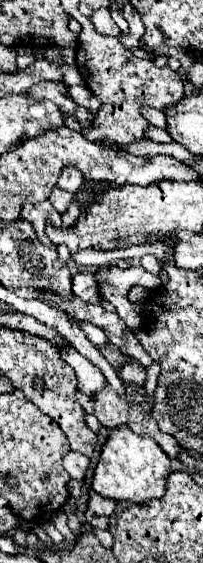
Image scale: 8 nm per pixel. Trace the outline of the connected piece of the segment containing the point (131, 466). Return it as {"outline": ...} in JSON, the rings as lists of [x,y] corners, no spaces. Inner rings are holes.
{"outline":[[[120,426],[110,434],[108,442],[104,444],[102,456],[94,470],[92,490],[116,502],[130,500],[142,504],[150,498],[162,498],[162,494],[166,492],[166,482],[170,472],[172,472],[170,458],[152,438],[138,436],[128,426]]]}

